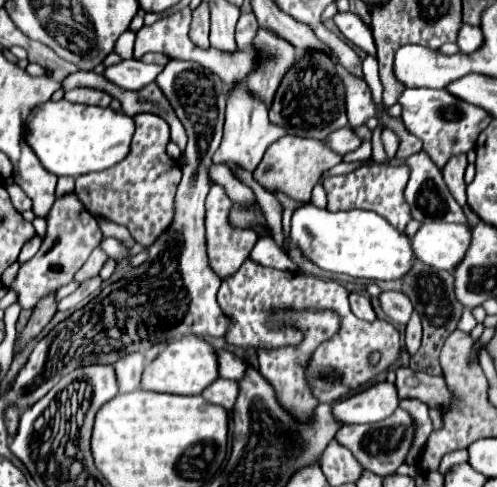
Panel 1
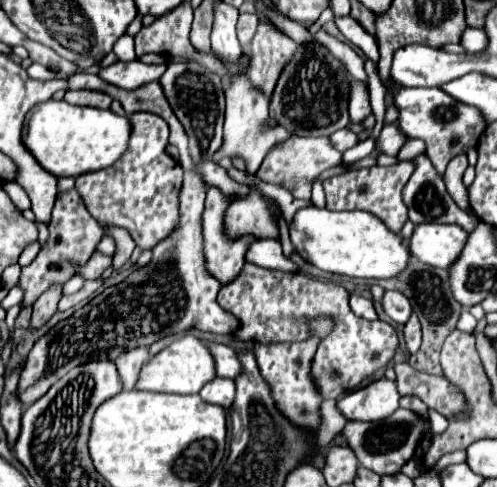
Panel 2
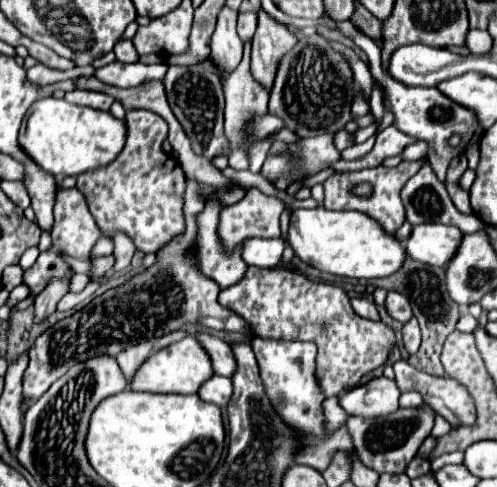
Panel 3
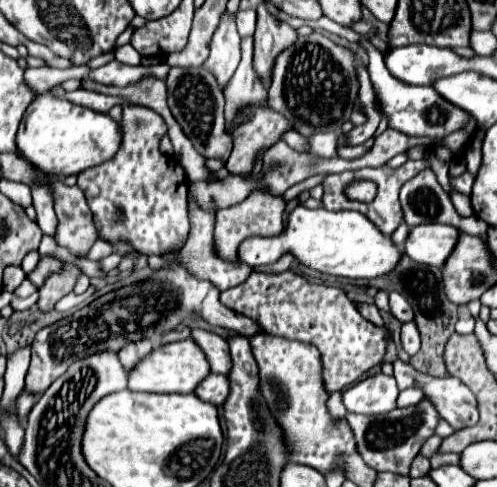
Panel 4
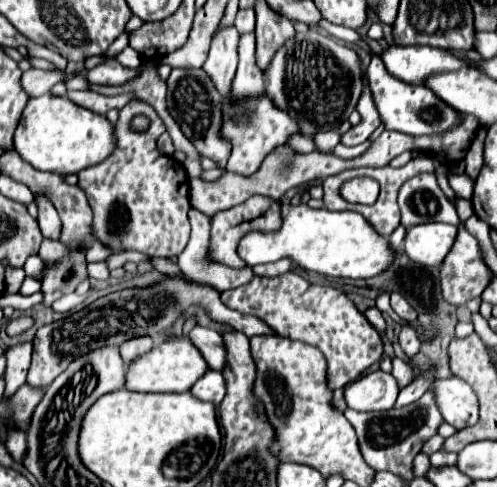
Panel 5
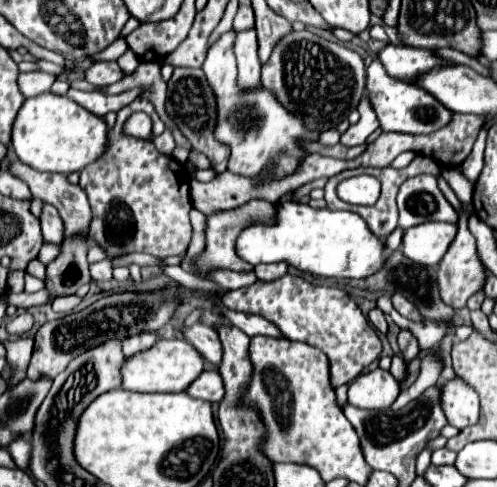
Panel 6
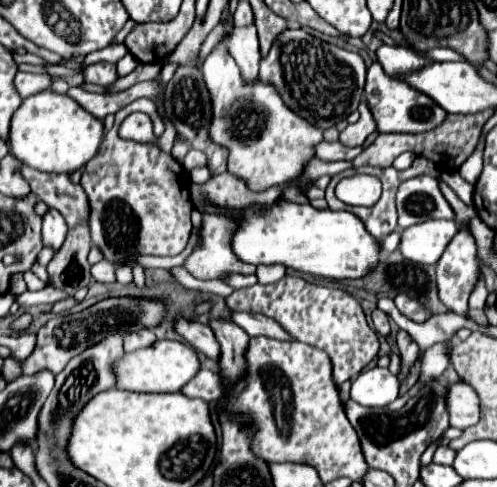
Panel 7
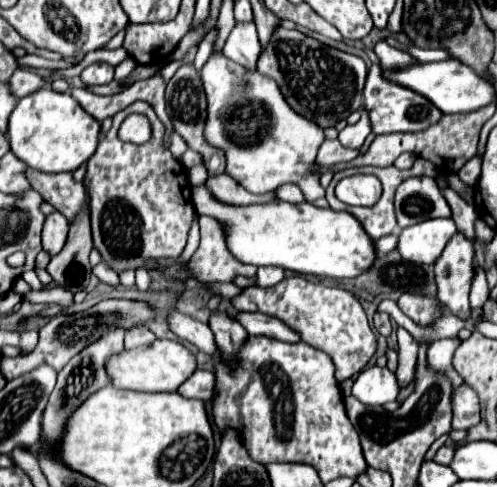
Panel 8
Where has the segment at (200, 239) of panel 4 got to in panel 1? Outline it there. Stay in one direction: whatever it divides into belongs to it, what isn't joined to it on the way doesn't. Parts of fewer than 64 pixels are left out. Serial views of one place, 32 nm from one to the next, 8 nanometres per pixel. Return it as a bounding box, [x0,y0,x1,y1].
[206,184,258,278]

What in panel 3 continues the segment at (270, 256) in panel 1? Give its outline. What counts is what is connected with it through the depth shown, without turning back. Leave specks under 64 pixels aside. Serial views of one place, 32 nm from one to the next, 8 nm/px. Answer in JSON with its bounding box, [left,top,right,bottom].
[242,238,284,268]

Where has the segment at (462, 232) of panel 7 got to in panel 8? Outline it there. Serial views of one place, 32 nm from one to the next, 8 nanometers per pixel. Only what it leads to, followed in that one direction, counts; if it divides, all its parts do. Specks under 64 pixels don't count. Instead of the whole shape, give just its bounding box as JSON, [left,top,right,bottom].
[434,232,476,318]

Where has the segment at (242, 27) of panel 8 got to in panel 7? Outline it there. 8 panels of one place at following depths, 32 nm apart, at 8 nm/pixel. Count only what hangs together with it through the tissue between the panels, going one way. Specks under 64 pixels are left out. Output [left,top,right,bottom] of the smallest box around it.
[230,28,260,84]

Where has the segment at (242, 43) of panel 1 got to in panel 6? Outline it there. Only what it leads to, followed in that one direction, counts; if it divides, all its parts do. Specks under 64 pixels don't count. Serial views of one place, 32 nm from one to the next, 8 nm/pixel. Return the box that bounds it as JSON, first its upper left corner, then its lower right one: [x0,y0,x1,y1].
[234,6,254,32]

